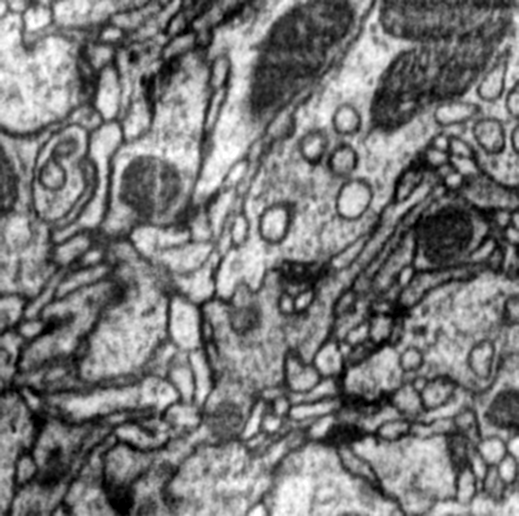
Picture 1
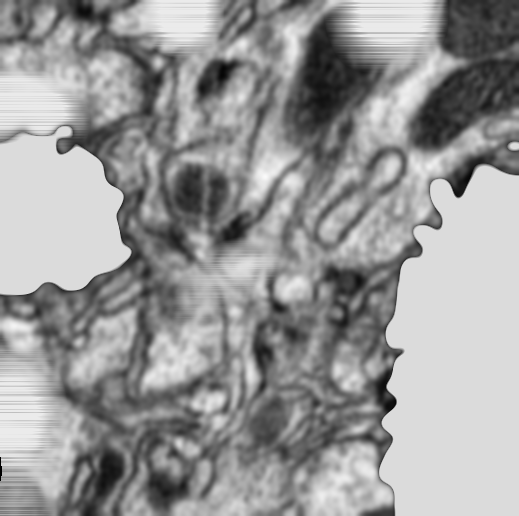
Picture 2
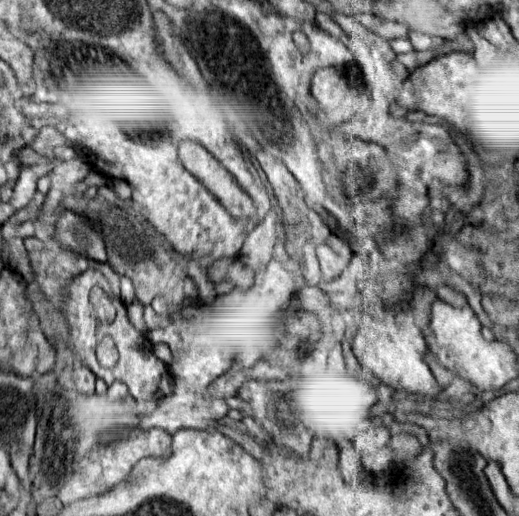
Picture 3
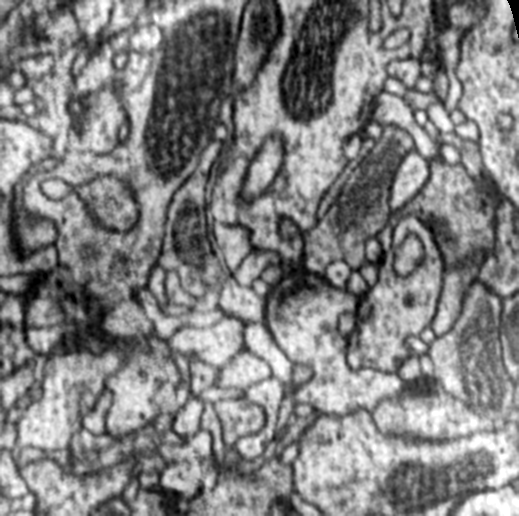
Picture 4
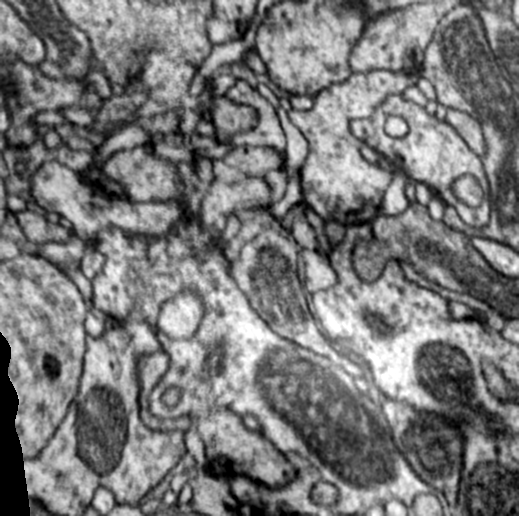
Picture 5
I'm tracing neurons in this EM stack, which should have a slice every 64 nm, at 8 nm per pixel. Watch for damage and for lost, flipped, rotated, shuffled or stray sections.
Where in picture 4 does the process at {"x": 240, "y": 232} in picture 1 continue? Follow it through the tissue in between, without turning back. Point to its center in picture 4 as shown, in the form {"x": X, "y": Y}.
{"x": 235, "y": 244}

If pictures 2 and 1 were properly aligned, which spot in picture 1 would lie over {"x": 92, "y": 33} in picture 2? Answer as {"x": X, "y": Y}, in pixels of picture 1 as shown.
{"x": 39, "y": 25}

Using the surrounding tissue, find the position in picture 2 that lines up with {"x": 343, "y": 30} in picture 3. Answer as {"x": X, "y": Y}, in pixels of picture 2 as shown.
{"x": 226, "y": 27}

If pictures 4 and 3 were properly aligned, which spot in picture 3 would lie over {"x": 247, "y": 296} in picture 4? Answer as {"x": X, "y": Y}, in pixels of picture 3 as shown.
{"x": 255, "y": 296}

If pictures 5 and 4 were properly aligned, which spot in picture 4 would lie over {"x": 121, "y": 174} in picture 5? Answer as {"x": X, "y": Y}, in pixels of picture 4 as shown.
{"x": 113, "y": 406}

